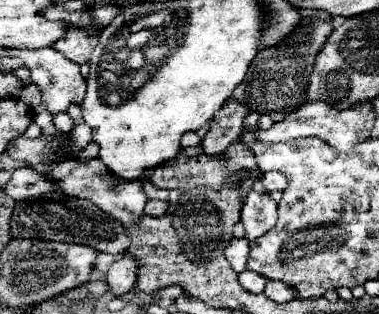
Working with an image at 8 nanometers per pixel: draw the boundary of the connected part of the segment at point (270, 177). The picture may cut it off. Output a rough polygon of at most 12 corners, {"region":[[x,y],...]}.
{"region":[[279,171],[263,173],[267,191],[283,191],[287,177]]}

